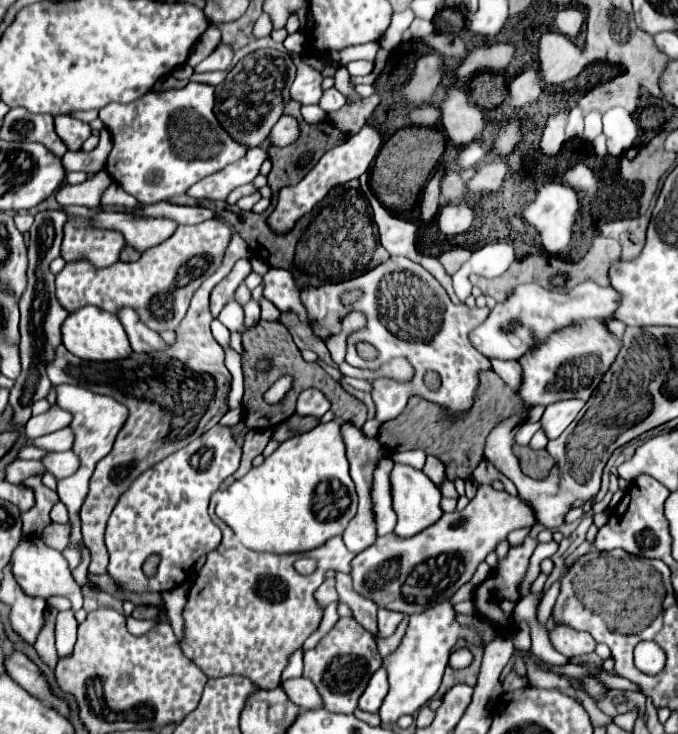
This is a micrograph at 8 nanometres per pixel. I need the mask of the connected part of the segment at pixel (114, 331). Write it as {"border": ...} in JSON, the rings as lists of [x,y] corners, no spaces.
{"border":[[[85,306],[69,314],[67,320],[63,322],[61,334],[63,334],[63,346],[71,354],[85,360],[93,360],[93,362],[113,362],[117,358],[129,358],[129,354],[133,352],[119,318],[95,306]]]}

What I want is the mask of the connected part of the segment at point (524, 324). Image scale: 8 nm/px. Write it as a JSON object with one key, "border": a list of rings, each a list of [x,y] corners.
{"border":[[[591,280],[575,286],[571,292],[553,292],[545,290],[539,284],[523,284],[517,286],[515,292],[503,304],[497,304],[491,310],[489,318],[469,334],[469,340],[485,356],[517,360],[533,346],[531,332],[537,334],[539,342],[545,342],[551,332],[561,330],[571,322],[585,318],[603,318],[603,320],[613,318],[619,304],[621,304],[621,294],[617,294],[611,286],[603,288]]]}

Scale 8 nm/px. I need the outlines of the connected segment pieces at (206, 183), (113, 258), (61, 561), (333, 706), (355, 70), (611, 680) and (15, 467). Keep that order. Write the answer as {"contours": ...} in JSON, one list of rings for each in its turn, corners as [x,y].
{"contours":[[[[251,148],[243,158],[239,158],[237,162],[225,166],[223,170],[205,176],[203,180],[199,180],[197,184],[193,184],[187,194],[193,198],[209,198],[209,200],[225,200],[231,190],[235,190],[237,186],[249,184],[253,182],[253,178],[259,174],[261,164],[267,158],[267,148]]],[[[67,220],[61,256],[65,262],[87,258],[97,268],[111,266],[119,260],[119,252],[125,246],[125,238],[115,230],[95,230],[85,220]]],[[[41,538],[35,540],[21,540],[21,544],[15,548],[13,556],[13,572],[15,578],[19,582],[19,586],[23,588],[25,594],[29,596],[41,596],[41,598],[51,598],[51,596],[65,596],[71,600],[71,610],[77,612],[83,606],[83,592],[81,586],[75,582],[67,560],[63,558],[63,554],[59,550],[49,548]]],[[[339,618],[327,636],[313,650],[305,652],[303,676],[309,678],[323,696],[329,712],[353,714],[369,678],[381,666],[381,656],[375,646],[375,636],[367,632],[355,618]]],[[[355,60],[347,64],[347,70],[351,72],[351,76],[365,76],[373,72],[373,68],[375,68],[375,62],[369,62],[369,60]]],[[[600,669],[595,677],[608,689],[617,689],[622,691],[640,691],[636,684],[633,684],[629,680],[613,673],[606,672],[604,669]]],[[[15,460],[7,466],[5,480],[11,484],[21,484],[25,478],[29,478],[37,472],[47,472],[39,460]]]]}

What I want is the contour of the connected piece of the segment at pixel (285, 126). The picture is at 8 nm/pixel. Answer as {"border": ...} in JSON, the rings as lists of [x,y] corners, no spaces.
{"border":[[[281,116],[281,120],[273,126],[273,130],[269,134],[269,146],[271,148],[291,146],[297,138],[299,138],[299,124],[297,124],[297,120],[289,118],[289,116]]]}

